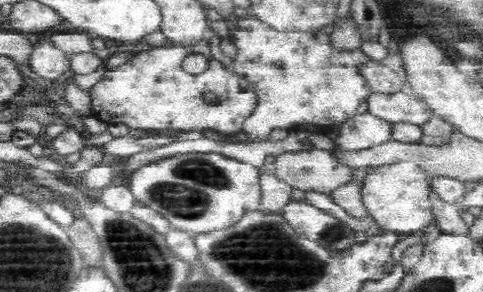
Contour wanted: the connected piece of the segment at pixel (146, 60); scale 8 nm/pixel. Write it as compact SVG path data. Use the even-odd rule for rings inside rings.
M209 35L198 40L190 46L173 45L167 47L152 47L152 52L135 54L129 61L113 70L106 70L102 78L88 88L91 96L91 114L106 122L107 125L124 125L136 130L164 131L168 130L217 130L224 134L232 134L243 130L244 119L252 112L256 104L256 95L250 89L248 82L242 77L236 76L233 72L227 71L222 63L218 62L210 51ZM202 54L208 60L208 68L202 74L186 74L182 70L182 60L185 55ZM210 92L220 98L220 102L210 105L204 102L201 95Z

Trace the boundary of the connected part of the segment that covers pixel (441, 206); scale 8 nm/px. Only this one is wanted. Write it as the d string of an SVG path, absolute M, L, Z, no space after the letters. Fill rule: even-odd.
M428 184L428 202L430 212L439 230L448 234L467 234L467 225L460 217L460 208L444 202L438 193Z

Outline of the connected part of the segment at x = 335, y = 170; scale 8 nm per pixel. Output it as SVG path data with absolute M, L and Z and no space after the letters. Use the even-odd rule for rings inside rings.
M331 151L285 152L274 158L274 176L293 188L329 194L340 184L351 181L350 168L338 163Z

